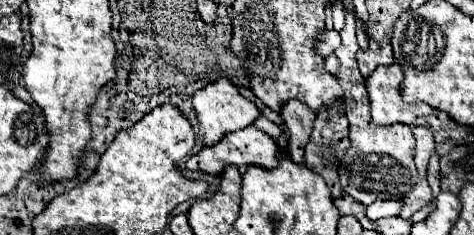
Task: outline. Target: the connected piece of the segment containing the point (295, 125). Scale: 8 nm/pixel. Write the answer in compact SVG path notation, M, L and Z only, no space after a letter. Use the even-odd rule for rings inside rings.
M288 101L282 105L282 119L288 127L288 153L294 163L304 163L304 147L312 133L314 115L308 105L298 101Z

